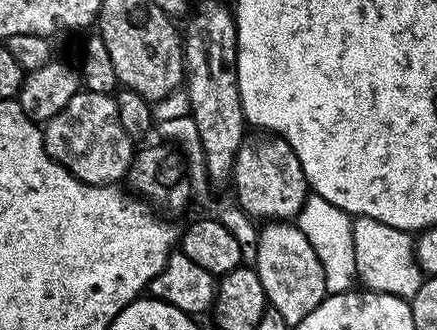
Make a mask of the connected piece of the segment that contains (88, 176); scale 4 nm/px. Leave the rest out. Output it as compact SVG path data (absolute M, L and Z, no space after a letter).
M80 89L61 108L61 112L47 119L42 127L45 152L61 164L77 180L94 186L109 186L124 181L133 157L133 139L117 120L117 104L110 94Z

